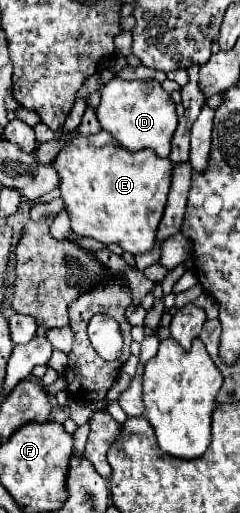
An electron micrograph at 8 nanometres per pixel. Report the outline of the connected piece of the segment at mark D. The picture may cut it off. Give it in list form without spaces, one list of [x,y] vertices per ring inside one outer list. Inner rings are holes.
[[[111,79],[101,85],[101,101],[95,109],[95,115],[101,123],[101,129],[111,133],[111,137],[131,149],[139,151],[143,147],[153,149],[159,157],[167,157],[171,149],[171,137],[177,129],[177,113],[171,95],[161,87],[159,81],[125,81],[125,79]]]

